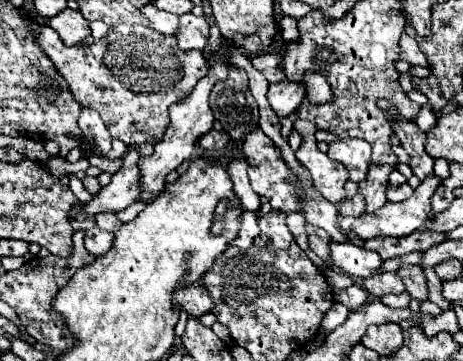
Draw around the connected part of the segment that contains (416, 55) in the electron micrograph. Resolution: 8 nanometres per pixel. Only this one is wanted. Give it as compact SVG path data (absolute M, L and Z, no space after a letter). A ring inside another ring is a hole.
M405 33L405 37L401 37L401 59L411 65L427 67L427 57L421 53L417 41L413 37L409 37L407 33Z

